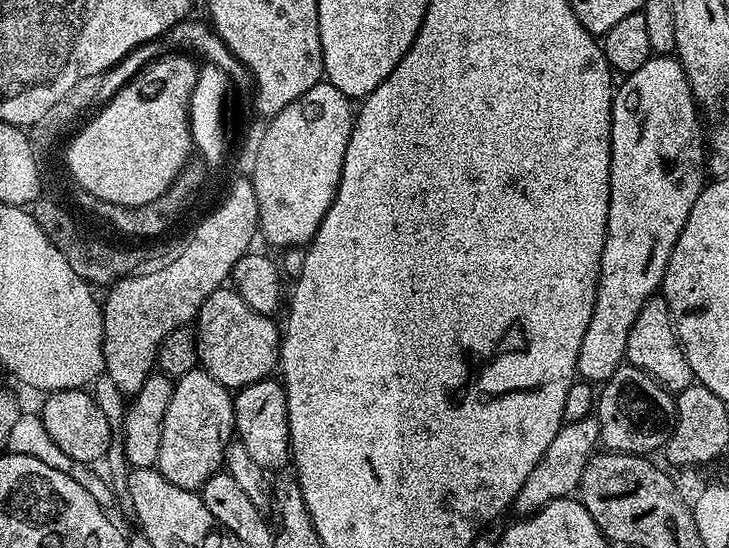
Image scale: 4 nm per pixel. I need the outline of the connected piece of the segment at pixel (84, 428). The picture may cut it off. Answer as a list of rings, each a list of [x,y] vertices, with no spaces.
[[[83,388],[49,392],[43,397],[44,405],[38,408],[46,431],[62,454],[68,455],[78,463],[95,465],[108,452],[112,444],[112,424],[104,413],[104,408],[91,396],[91,391]]]

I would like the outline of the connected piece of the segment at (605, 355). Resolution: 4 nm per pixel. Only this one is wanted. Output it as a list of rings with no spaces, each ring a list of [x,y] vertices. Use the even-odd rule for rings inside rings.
[[[656,54],[645,64],[638,66],[638,70],[628,73],[626,82],[615,89],[612,97],[612,157],[610,158],[610,210],[608,211],[608,225],[606,238],[602,246],[600,259],[600,277],[596,283],[596,301],[594,314],[590,318],[590,326],[586,326],[586,335],[582,337],[582,346],[578,346],[578,362],[576,370],[581,380],[589,382],[603,382],[609,380],[626,360],[626,338],[630,338],[630,326],[634,326],[634,318],[638,318],[638,310],[651,296],[661,291],[666,274],[666,266],[670,262],[670,254],[686,226],[686,218],[690,218],[690,210],[694,210],[694,202],[698,202],[698,194],[706,183],[706,128],[702,123],[701,113],[690,90],[690,82],[686,78],[684,68],[672,54]]]

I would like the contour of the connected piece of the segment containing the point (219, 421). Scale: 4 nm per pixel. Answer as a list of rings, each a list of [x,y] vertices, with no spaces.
[[[199,366],[173,383],[170,406],[166,406],[166,418],[162,422],[162,446],[158,446],[156,468],[167,480],[174,482],[174,486],[199,490],[215,472],[221,471],[228,445],[234,440],[233,397],[233,393],[222,386],[222,382],[218,382]]]

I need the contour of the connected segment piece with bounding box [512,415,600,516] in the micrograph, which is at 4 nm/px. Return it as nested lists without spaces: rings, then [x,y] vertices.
[[[595,415],[585,419],[569,421],[561,425],[554,439],[547,446],[545,454],[535,464],[526,482],[513,500],[512,506],[520,512],[519,515],[531,515],[550,501],[565,499],[573,495],[581,482],[586,462],[595,453],[595,444],[600,440],[600,421]]]

